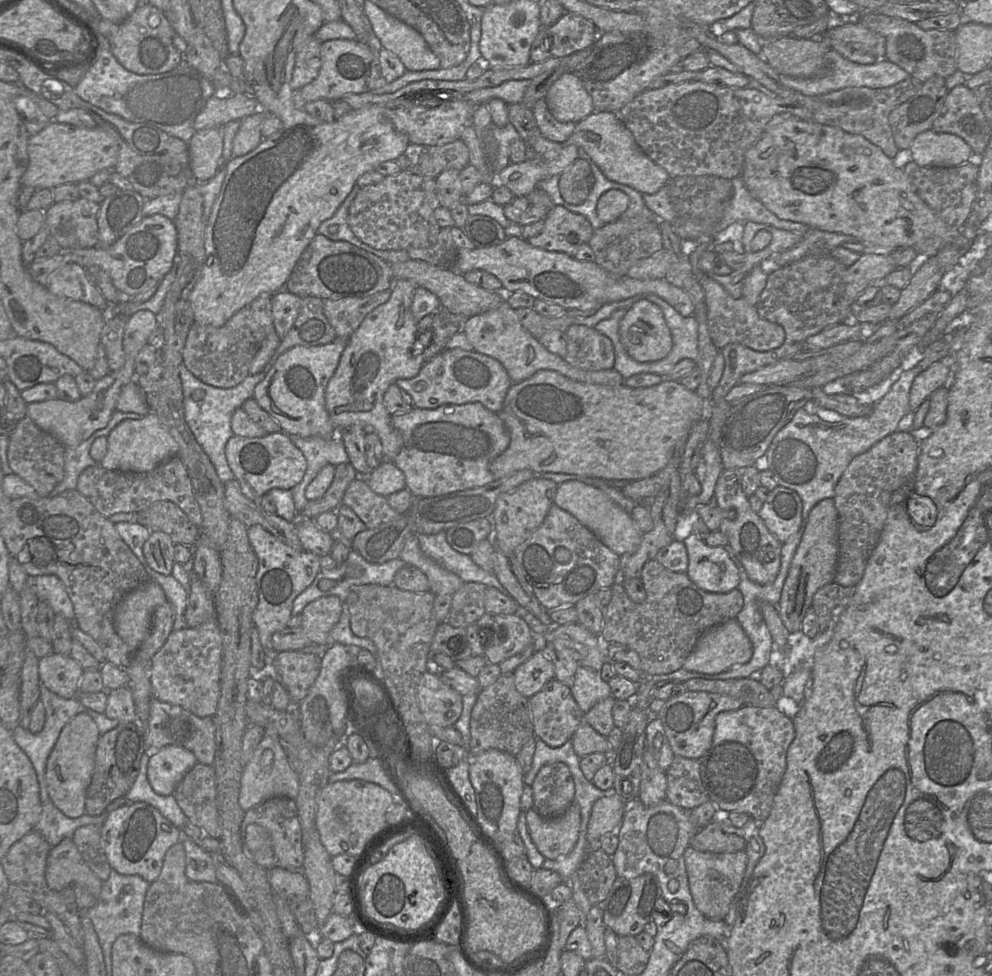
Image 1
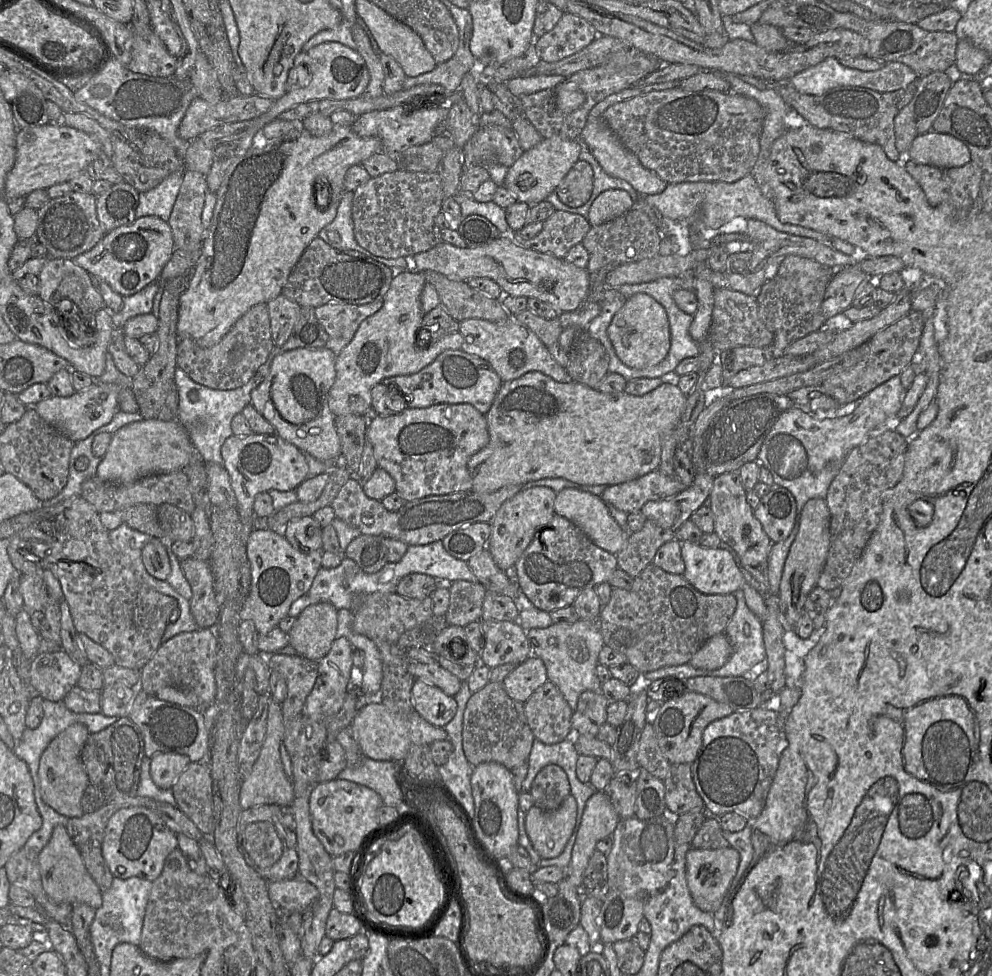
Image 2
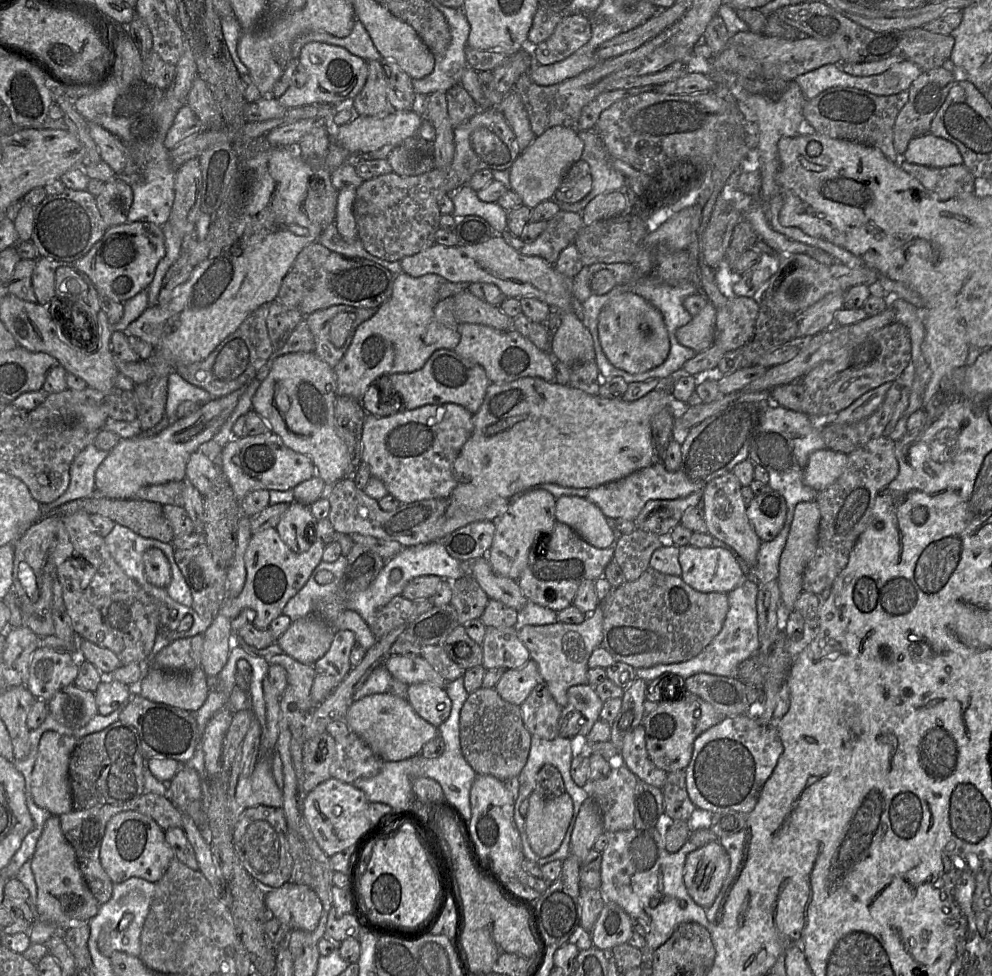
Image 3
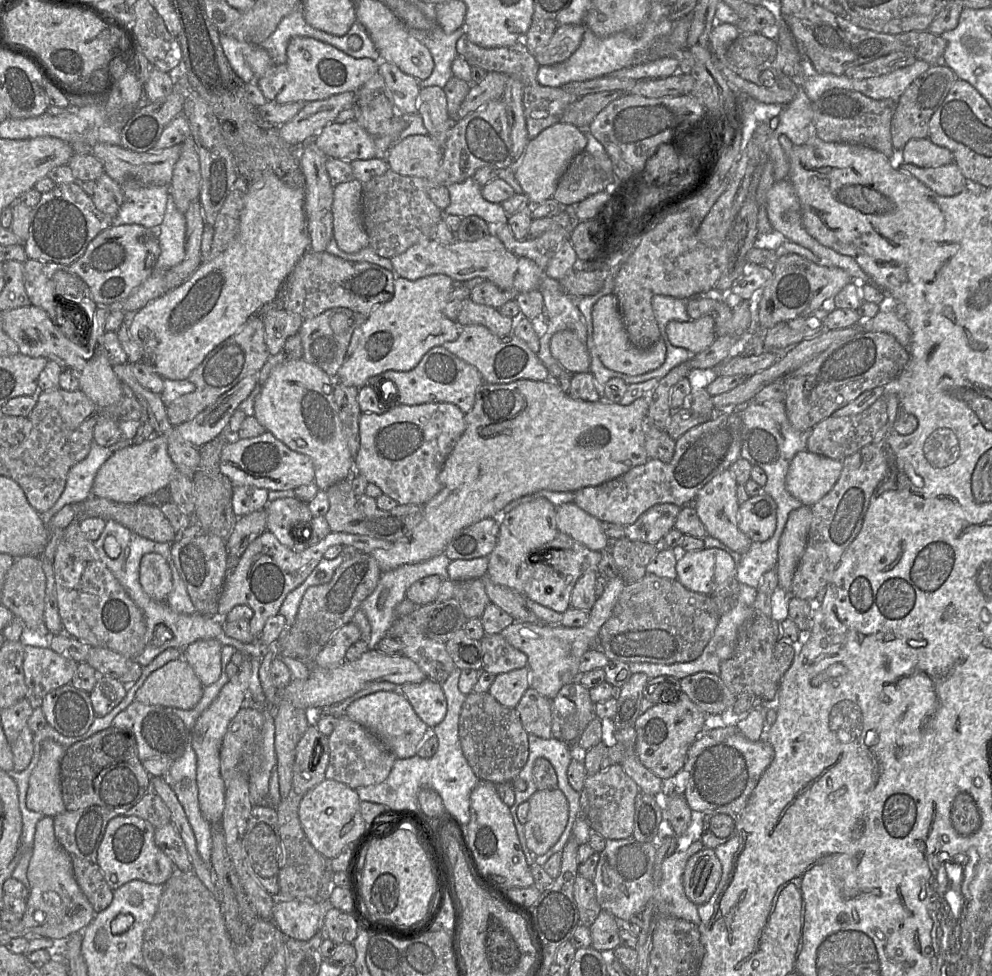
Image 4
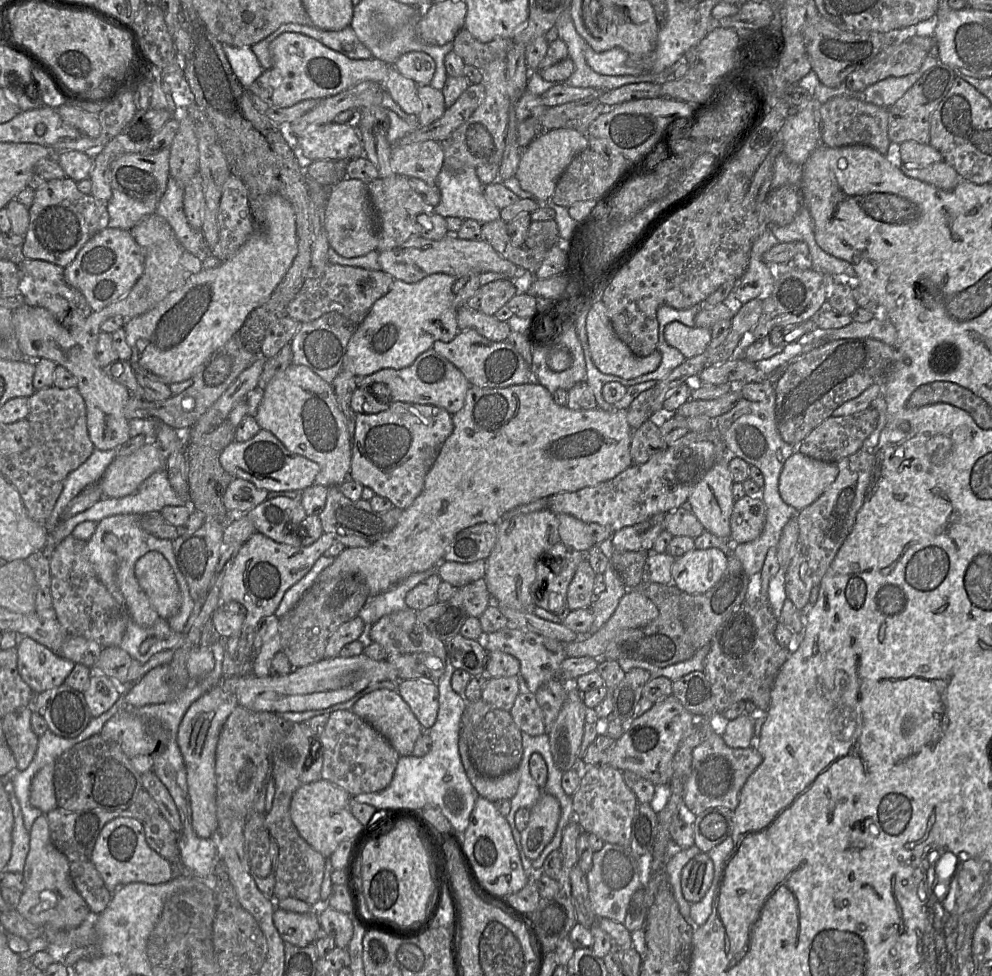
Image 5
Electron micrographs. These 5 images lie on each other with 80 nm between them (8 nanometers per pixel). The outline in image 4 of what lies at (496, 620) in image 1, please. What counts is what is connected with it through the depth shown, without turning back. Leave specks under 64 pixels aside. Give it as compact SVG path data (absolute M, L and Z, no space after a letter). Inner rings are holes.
M485 634L481 639L483 670L492 674L527 667L527 655L509 644L500 634Z

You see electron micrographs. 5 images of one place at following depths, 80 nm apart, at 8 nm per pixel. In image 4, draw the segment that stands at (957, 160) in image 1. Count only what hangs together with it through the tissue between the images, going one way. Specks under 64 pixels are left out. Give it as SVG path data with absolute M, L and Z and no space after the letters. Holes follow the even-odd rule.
M928 137L910 139L902 150L903 163L920 168L939 167L953 163L953 155L945 147L934 144Z

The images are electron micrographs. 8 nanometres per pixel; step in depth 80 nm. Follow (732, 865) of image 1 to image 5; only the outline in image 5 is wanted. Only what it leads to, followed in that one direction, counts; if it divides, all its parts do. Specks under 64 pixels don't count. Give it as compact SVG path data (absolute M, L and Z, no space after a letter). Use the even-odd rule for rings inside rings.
M701 852L683 868L681 889L690 904L699 902L711 887L714 877L714 864L707 853Z

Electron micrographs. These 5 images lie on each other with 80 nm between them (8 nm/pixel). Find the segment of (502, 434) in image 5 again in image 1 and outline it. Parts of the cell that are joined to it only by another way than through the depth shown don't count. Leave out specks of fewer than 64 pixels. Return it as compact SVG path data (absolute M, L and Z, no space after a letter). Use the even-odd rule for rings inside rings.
M539 370L530 378L512 384L505 396L503 407L498 413L510 436L508 448L496 457L489 466L495 480L501 479L516 471L528 469L536 473L564 473L576 474L584 477L602 478L611 481L636 481L651 477L662 470L671 460L677 442L689 433L696 422L706 418L706 400L702 399L693 390L687 389L678 380L665 379L661 383L645 387L630 388L624 384L619 386L604 386L588 384L567 378L558 372Z

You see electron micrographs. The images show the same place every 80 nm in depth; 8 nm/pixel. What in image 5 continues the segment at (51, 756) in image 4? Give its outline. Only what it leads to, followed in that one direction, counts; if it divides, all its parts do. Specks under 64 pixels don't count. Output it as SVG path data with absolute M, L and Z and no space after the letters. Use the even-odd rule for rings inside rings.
M55 762L44 765L34 775L29 788L29 803L42 811L42 815L57 808L53 774Z

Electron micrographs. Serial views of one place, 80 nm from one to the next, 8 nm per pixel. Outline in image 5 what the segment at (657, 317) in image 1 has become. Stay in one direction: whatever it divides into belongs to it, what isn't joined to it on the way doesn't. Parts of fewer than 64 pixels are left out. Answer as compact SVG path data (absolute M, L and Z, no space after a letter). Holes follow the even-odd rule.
M601 300L595 302L589 310L586 320L586 333L592 361L603 374L629 380L655 371L661 363L661 353L657 350L647 357L638 357L632 353L629 347L615 334L607 316L605 305Z

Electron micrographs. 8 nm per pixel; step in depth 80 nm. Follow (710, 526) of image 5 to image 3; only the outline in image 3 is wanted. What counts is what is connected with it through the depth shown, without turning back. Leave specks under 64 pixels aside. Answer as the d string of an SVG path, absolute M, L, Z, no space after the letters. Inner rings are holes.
M733 473L712 479L702 490L702 507L708 534L730 546L750 567L757 563L757 554L762 541L751 525L742 494L742 485Z

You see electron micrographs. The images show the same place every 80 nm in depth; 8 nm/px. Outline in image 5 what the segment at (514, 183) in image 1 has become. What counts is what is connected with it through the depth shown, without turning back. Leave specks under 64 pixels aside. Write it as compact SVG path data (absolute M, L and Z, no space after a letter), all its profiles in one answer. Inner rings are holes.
M568 128L544 131L522 149L515 177L521 188L533 194L539 203L551 202L557 182L564 170L578 153L588 147L586 133Z

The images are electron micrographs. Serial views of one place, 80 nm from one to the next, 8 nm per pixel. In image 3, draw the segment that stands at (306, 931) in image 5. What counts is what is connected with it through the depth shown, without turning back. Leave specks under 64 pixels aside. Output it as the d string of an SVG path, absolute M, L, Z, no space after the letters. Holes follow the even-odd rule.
M292 882L268 889L265 905L271 916L292 930L314 931L322 913L322 904L315 891Z

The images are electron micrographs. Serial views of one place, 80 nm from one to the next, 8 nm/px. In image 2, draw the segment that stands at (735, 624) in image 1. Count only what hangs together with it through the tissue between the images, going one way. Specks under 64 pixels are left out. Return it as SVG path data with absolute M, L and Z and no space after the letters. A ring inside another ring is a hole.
M720 633L707 640L689 663L694 668L716 670L730 659L732 652L728 638L724 633Z

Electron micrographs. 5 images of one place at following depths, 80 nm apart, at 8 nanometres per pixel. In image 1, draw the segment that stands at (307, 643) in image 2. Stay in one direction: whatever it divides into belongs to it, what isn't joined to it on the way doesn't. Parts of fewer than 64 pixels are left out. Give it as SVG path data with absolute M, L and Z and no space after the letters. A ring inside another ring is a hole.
M337 596L319 598L302 611L301 628L306 636L318 646L330 645L330 631L338 623L343 603Z

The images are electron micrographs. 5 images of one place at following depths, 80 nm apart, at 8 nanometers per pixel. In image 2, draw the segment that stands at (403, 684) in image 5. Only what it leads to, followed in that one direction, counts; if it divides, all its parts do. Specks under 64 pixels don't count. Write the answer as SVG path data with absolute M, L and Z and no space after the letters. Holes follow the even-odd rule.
M415 680L411 696L415 710L436 727L444 728L456 714L455 698L425 681Z

